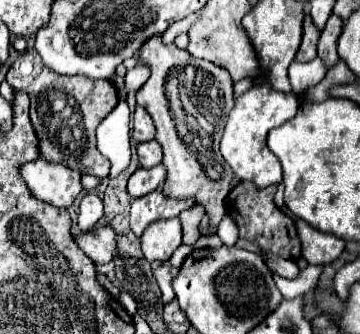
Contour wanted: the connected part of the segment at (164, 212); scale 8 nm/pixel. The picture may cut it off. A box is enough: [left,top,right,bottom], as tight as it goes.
[130,188,194,236]

